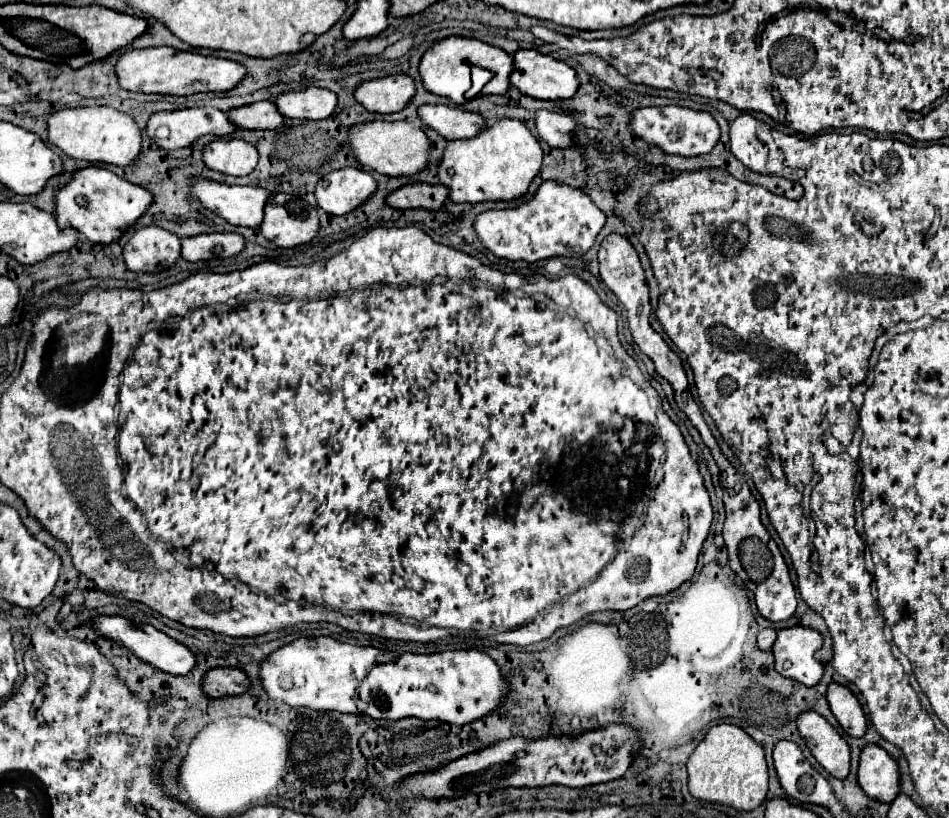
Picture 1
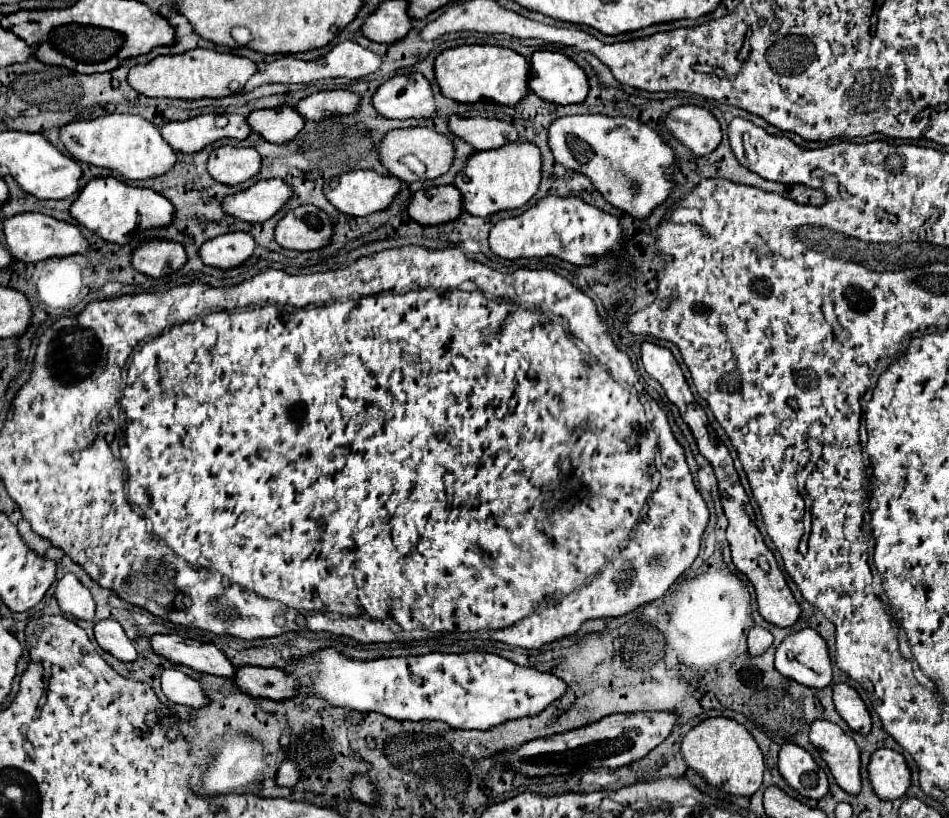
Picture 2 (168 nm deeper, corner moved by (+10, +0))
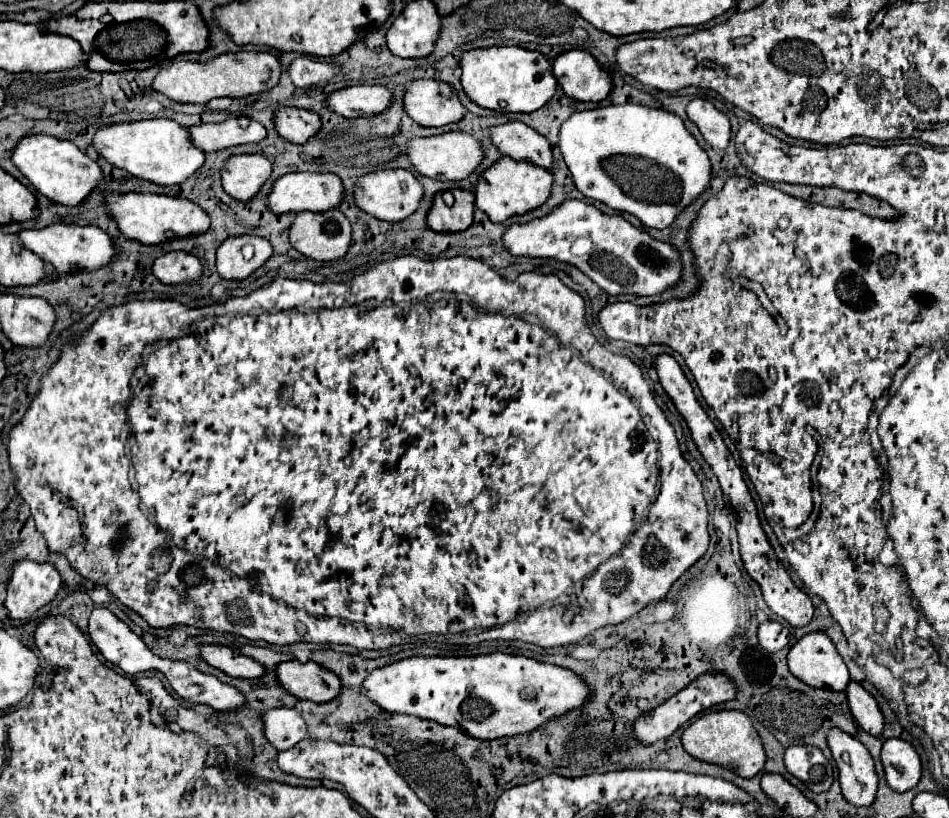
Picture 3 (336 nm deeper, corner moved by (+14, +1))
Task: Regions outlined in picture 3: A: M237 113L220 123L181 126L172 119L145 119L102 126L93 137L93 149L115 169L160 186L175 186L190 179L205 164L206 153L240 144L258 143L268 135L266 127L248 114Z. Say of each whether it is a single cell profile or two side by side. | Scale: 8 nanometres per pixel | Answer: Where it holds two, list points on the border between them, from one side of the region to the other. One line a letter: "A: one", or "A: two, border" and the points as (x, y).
A: two, border (188, 127), (187, 130), (191, 141), (205, 153)

